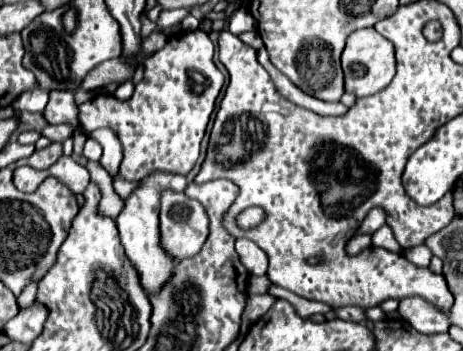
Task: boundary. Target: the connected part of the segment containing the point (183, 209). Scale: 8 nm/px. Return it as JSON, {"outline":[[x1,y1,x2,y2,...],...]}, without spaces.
{"outline":[[165,190,161,194,161,216,159,216,161,248,173,260,183,260,183,258,195,256,201,250,207,234,209,234,209,218,207,218,203,206,197,200,187,198,183,192]]}

